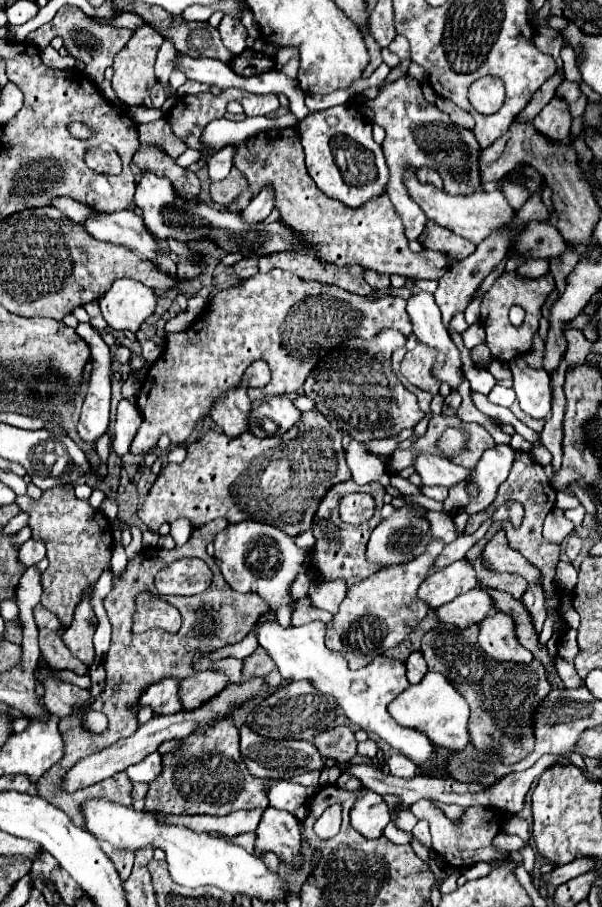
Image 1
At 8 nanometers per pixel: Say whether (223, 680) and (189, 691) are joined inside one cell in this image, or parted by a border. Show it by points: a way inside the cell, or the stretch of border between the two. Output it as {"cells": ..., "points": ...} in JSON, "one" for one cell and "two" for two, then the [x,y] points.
{"cells":"one","points":[[206,693]]}

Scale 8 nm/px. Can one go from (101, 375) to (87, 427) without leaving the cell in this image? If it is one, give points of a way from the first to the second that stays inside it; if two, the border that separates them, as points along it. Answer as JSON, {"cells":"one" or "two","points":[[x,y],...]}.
{"cells":"one","points":[[105,402]]}

